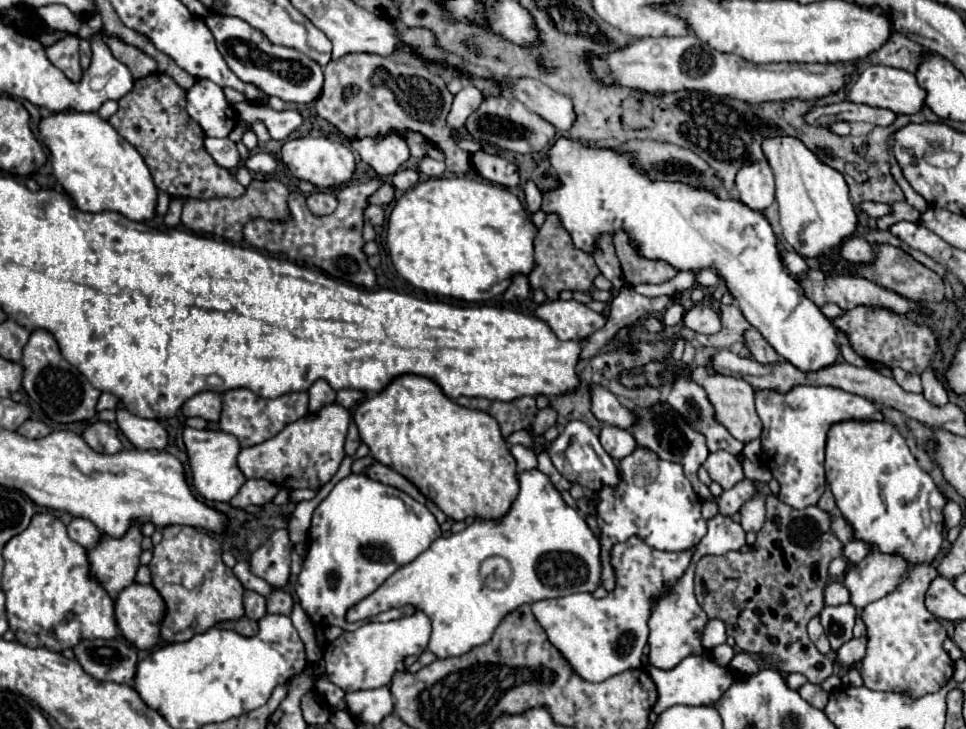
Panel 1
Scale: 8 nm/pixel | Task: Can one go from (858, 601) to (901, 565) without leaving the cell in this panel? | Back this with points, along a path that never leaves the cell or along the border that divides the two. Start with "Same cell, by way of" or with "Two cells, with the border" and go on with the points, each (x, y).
Same cell, by way of (869, 580)

